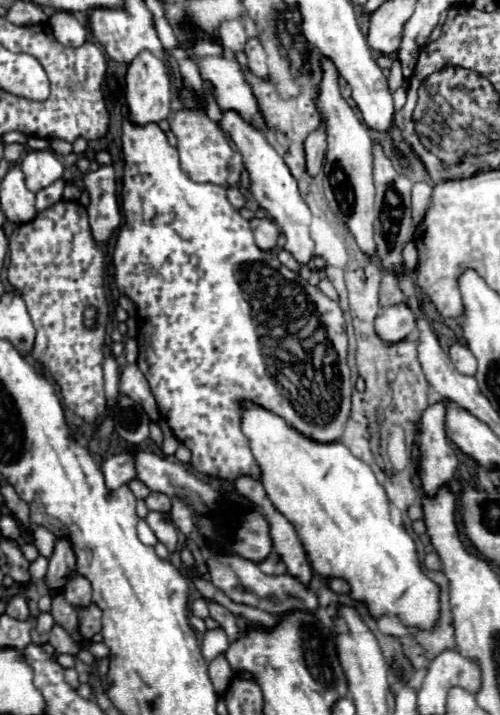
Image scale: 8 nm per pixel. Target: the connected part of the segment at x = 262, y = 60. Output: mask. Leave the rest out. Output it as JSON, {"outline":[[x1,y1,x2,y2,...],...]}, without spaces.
{"outline":[[256,37,248,39,244,53,248,57,248,71,260,79,268,79,270,75,268,75,268,65,266,65,266,53]]}

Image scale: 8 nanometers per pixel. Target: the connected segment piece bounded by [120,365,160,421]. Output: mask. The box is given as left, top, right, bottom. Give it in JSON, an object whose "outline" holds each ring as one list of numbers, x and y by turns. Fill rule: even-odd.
{"outline":[[126,365,122,369,122,373,120,373,120,393,128,395,136,403,140,403,150,419,154,419,154,421,160,419,160,413,158,413,156,401,154,401,154,397,150,393,148,381,146,381,146,377,142,375,142,371,136,365]]}

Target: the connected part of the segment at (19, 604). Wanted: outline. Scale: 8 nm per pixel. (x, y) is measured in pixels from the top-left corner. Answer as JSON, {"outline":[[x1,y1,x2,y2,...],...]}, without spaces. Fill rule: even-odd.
{"outline":[[22,595,12,597,12,601,10,601,8,607,6,607,6,615,12,617,12,619,26,621,26,619,28,619,28,605,26,605,26,599,24,599]]}

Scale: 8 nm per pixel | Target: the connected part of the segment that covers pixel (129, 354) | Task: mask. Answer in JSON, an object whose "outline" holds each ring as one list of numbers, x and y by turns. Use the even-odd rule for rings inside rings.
{"outline":[[129,338,125,342,124,354,129,364,136,363,138,358,138,341,134,338]]}

